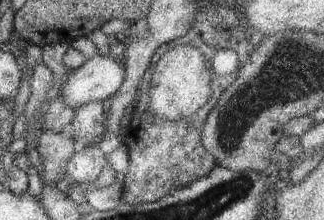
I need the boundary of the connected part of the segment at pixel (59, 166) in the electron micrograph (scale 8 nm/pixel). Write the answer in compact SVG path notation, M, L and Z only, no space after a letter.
M40 129L37 150L43 159L41 180L45 185L66 187L66 165L69 158L75 153L74 138L71 132L64 129L59 133Z

